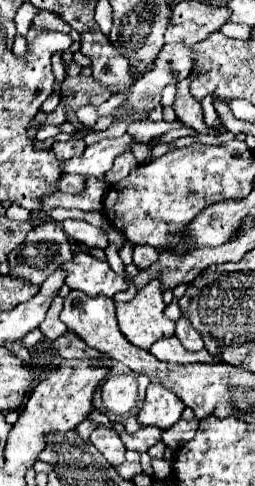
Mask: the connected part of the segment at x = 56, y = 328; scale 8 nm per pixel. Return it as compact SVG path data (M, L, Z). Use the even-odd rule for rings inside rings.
M55 296L55 300L51 302L51 308L47 312L47 318L43 320L43 324L39 324L39 330L49 340L57 340L59 336L63 336L67 332L67 326L59 320L59 312L61 310L63 310L63 298Z

